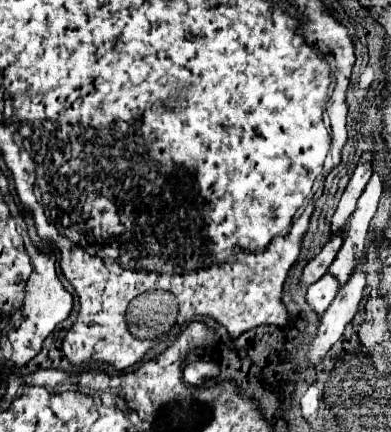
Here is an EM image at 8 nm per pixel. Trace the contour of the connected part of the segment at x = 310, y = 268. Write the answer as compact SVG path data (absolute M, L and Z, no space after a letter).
M344 231L342 233L334 233L330 237L330 241L322 247L322 251L312 261L308 261L308 265L304 267L304 273L302 273L302 285L304 287L312 285L314 281L318 281L318 277L322 277L326 273L326 269L330 267L330 263L336 257L342 241L344 241Z

